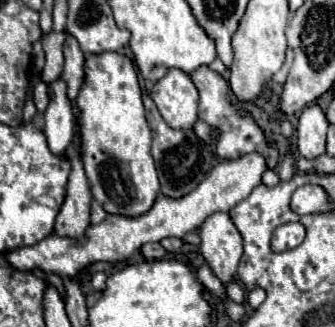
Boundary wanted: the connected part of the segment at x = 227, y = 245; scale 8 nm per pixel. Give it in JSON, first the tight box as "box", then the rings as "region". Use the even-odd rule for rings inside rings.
{"box":[200,213,242,283],"region":[[[212,213],[200,227],[200,251],[222,283],[232,279],[242,257],[242,237],[228,213]]]}

